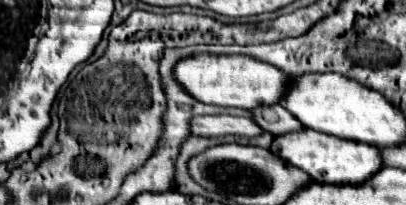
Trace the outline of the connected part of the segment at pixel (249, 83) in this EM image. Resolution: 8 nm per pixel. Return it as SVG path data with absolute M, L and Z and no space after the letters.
M194 54L178 60L172 72L174 72L174 80L178 80L178 84L182 84L182 88L186 88L190 96L194 96L194 100L202 100L204 104L234 106L234 108L246 108L246 110L276 104L290 80L288 74L280 72L272 64L266 64L242 54L236 54L236 56Z

